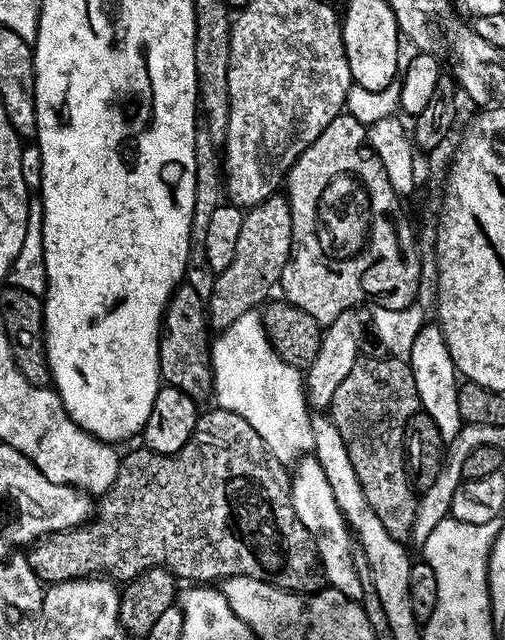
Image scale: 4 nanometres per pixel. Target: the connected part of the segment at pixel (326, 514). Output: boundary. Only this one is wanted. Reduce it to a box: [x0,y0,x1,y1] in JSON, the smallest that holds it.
[290,457,362,601]

